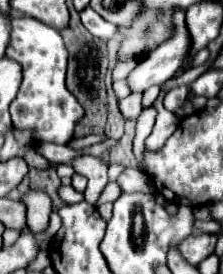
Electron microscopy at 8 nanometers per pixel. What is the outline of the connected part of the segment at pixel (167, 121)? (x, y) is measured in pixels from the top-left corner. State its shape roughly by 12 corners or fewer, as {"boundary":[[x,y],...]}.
{"boundary":[[167,91],[155,99],[157,121],[145,139],[149,151],[161,149],[173,135],[179,119],[163,106]]}

